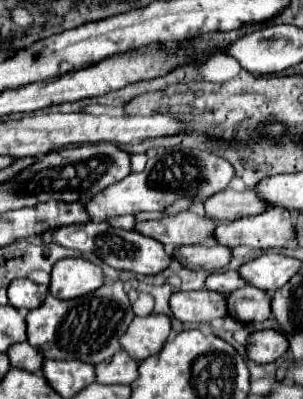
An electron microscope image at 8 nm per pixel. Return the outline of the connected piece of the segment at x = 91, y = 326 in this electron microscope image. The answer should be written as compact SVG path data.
M123 282L103 284L95 292L73 300L47 296L43 304L35 310L29 310L25 318L27 342L37 348L45 358L81 360L95 366L109 360L115 352L121 350L119 336L127 330L133 318L135 316L131 310L131 302L123 290Z

